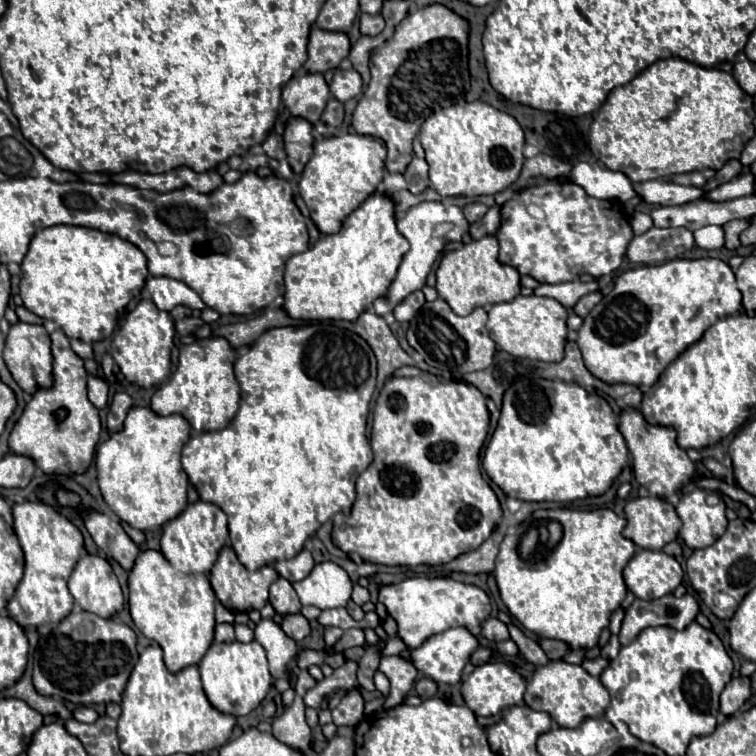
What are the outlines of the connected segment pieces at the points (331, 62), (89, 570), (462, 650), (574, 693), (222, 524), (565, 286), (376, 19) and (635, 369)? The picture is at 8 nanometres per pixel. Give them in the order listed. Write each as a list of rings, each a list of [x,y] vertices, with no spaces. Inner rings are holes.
[[[313,26],[309,34],[309,58],[305,62],[305,72],[325,74],[327,70],[333,70],[341,64],[343,58],[349,54],[349,36],[343,32],[323,32]]]
[[[93,554],[81,556],[69,578],[75,602],[97,616],[111,618],[123,606],[123,592],[111,564]]]
[[[451,628],[439,636],[431,636],[427,644],[411,650],[415,668],[435,682],[457,684],[463,666],[469,662],[471,652],[479,646],[477,638],[465,628]]]
[[[555,660],[535,670],[525,690],[525,704],[533,710],[547,712],[563,728],[577,728],[585,718],[601,718],[605,714],[609,706],[609,692],[601,680],[591,676],[583,666]]]
[[[197,500],[163,526],[161,552],[183,574],[193,574],[193,572],[207,574],[211,570],[211,564],[215,564],[219,550],[227,544],[227,538],[229,532],[227,532],[225,512],[217,504]]]
[[[591,280],[591,282],[563,282],[563,284],[541,284],[537,286],[533,292],[537,296],[547,296],[547,298],[555,298],[557,302],[561,302],[565,308],[573,308],[577,304],[577,300],[589,292],[597,292],[599,290],[599,282]]]
[[[361,14],[359,24],[361,24],[361,34],[367,36],[377,36],[385,28],[385,20],[381,14]]]
[[[677,258],[661,266],[639,266],[623,272],[613,290],[583,318],[577,346],[583,354],[589,372],[603,382],[627,382],[635,386],[653,386],[659,374],[671,364],[687,346],[703,336],[703,332],[717,320],[737,314],[741,310],[741,292],[735,282],[731,266],[719,258]]]

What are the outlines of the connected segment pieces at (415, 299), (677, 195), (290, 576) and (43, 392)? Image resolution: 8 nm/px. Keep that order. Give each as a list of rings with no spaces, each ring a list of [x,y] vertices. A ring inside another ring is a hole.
[[[419,290],[419,292],[411,294],[409,298],[405,298],[405,300],[393,310],[393,314],[395,314],[395,318],[397,318],[399,322],[407,322],[407,320],[411,320],[413,314],[423,306],[423,302],[425,302],[425,298],[423,298],[423,292]]]
[[[649,180],[649,182],[643,182],[641,186],[637,184],[635,190],[639,196],[643,196],[645,202],[661,204],[661,206],[681,206],[681,204],[689,204],[693,200],[705,198],[703,188],[679,186],[665,180]]]
[[[301,550],[297,556],[293,556],[289,560],[275,562],[273,566],[279,572],[279,576],[283,576],[283,578],[287,578],[291,582],[297,582],[297,580],[303,580],[311,572],[315,562],[313,562],[309,550]]]
[[[61,328],[51,330],[51,350],[53,350],[53,388],[39,388],[31,402],[25,406],[21,418],[17,420],[9,446],[15,454],[25,454],[35,460],[35,464],[45,474],[71,474],[85,472],[91,464],[95,444],[101,432],[99,410],[87,398],[87,372],[83,368],[83,360],[71,350],[69,338]],[[57,408],[67,408],[69,416],[63,422],[57,422],[53,412]]]

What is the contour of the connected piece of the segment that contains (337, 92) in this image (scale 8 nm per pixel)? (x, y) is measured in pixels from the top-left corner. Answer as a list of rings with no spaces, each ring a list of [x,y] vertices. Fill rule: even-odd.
[[[337,68],[329,88],[331,88],[331,94],[339,102],[347,102],[361,92],[361,76],[355,70],[339,70]]]

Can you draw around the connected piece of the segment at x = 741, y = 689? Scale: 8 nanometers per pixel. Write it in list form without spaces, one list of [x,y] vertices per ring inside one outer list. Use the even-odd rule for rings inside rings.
[[[749,677],[733,678],[721,694],[721,712],[725,716],[731,716],[733,712],[737,712],[743,706],[743,702],[749,696],[751,696],[751,680],[749,680]]]

